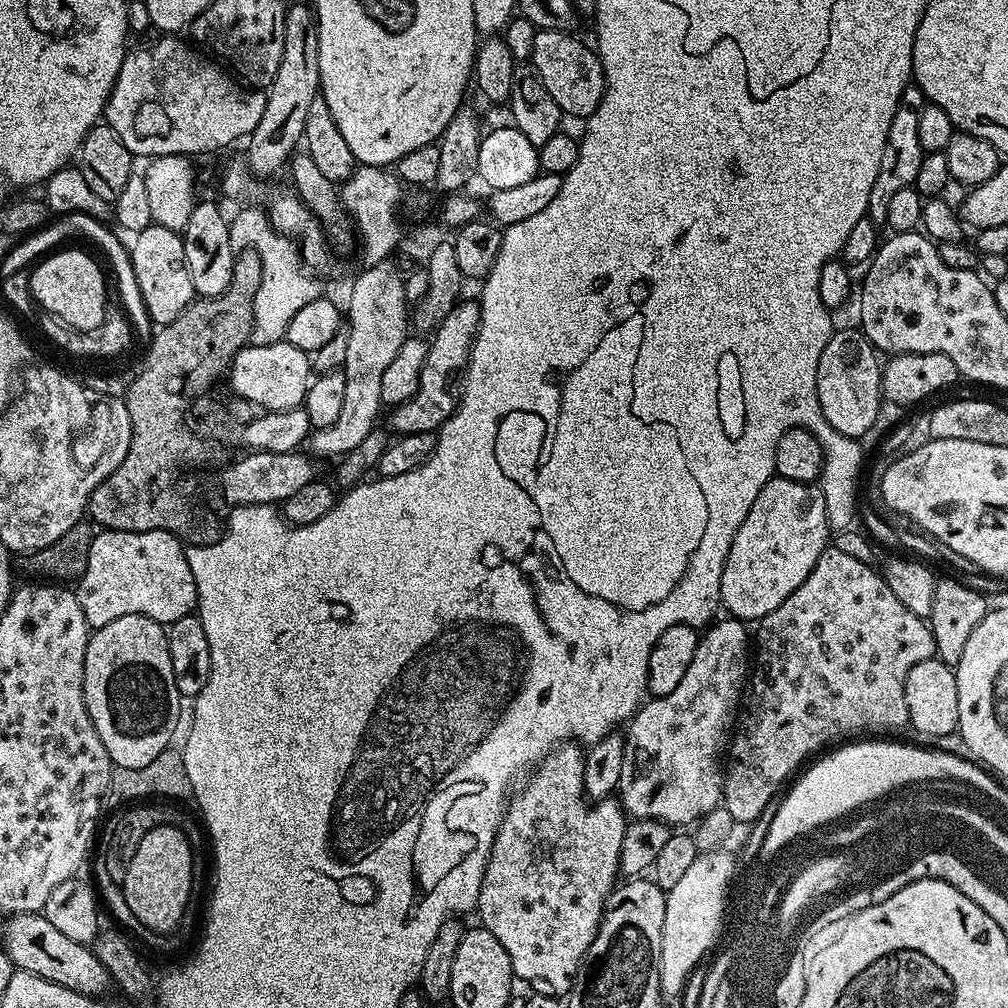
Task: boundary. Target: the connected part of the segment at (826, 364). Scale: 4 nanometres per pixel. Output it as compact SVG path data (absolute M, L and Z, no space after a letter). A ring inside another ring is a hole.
M859 327L833 331L822 358L818 358L818 402L826 422L847 436L864 438L880 416L882 401L882 360Z

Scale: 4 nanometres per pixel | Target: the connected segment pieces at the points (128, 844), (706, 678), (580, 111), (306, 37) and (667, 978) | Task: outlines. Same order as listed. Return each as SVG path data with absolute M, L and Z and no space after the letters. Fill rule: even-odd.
M132 802L127 806L120 806L120 809L108 821L106 821L107 819L103 821L102 827L99 829L98 843L94 848L96 861L92 864L92 872L96 875L94 887L103 907L105 909L108 907L112 911L113 918L121 924L117 925L125 933L133 934L132 932L141 931L142 928L138 918L134 918L134 910L130 910L130 906L126 906L126 898L124 897L124 883L126 882L126 870L130 858L138 850L138 842L142 842L142 838L146 838L146 834L150 830L154 830L163 824L180 826L185 823L183 814L176 808L179 807L165 806L160 802ZM163 806L168 808L163 808ZM99 840L100 845L98 845Z
M717 619L711 626L703 629L698 650L694 650L690 667L686 669L682 682L678 682L675 690L641 703L635 716L627 721L628 732L626 731L624 736L618 799L632 820L660 820L669 826L688 823L691 825L722 804L722 757L730 740L730 729L733 727L734 717L746 688L746 677L750 672L750 632L744 629L747 628L745 621L723 619Z
M539 29L533 33L532 62L534 73L563 114L590 117L604 97L604 71L599 55L582 44L573 33Z
M289 3L284 13L282 63L278 65L278 74L274 74L274 82L266 89L265 109L261 121L246 140L246 163L257 177L272 176L283 164L285 167L291 161L298 145L303 141L306 110L310 110L310 102L314 102L319 87L316 13L309 5L307 8L304 4Z
M711 850L700 852L674 888L665 893L666 913L662 922L662 950L658 962L660 990L665 1001L672 1002L679 997L694 966L705 963L704 955L713 947L712 952L721 939L722 930L714 924L714 920L716 920L716 910L720 906L724 876L728 876L726 855L713 856ZM696 910L700 924L692 924L696 920L694 918ZM686 921L690 921L690 924L686 924Z

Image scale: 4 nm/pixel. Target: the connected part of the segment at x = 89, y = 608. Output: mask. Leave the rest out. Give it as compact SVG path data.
M166 530L97 531L90 546L90 562L86 562L86 570L74 588L89 629L106 626L106 622L114 622L114 618L126 618L126 614L142 614L165 626L178 622L178 618L183 616L193 615L196 612L194 574L190 574L188 554L185 545L180 545L180 540L177 533Z

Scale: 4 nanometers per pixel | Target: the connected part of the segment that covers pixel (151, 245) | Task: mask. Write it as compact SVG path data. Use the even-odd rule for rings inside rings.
M151 224L146 230L135 233L130 244L134 275L142 300L153 325L163 326L174 322L186 306L197 299L194 282L190 282L190 270L186 270L186 250L181 233L161 224Z

